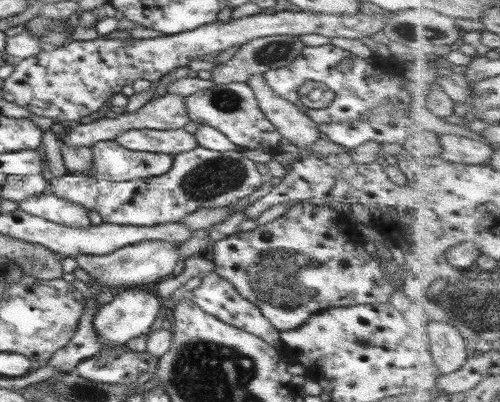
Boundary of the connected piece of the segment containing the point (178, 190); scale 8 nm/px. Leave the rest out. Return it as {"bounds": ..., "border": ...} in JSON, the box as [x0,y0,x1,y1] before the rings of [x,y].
{"bounds":[49,147,265,227],"border":[[[194,147],[186,152],[179,152],[173,156],[170,170],[160,176],[137,178],[124,182],[98,180],[83,173],[63,174],[50,180],[49,191],[58,198],[68,200],[82,206],[84,210],[94,210],[102,218],[102,223],[117,226],[154,227],[166,223],[176,223],[180,218],[188,216],[198,208],[217,208],[232,206],[240,198],[252,194],[260,188],[265,180],[254,167],[254,163],[242,156],[240,151],[229,150],[216,152],[207,148]]]}

